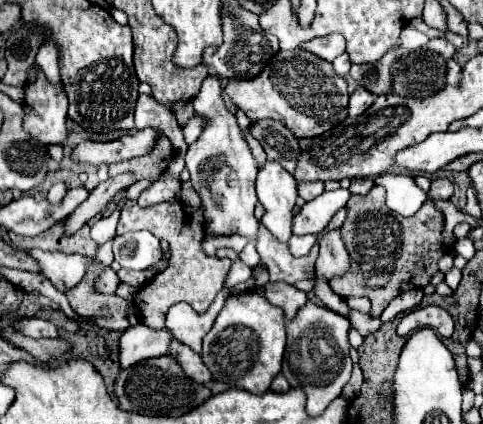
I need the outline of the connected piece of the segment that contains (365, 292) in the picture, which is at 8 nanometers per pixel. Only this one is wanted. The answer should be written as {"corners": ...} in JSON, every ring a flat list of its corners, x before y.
{"corners":[[373,186,367,196,351,196,347,202,347,220,341,226,341,236,351,254,347,274,329,282,339,296,365,296,371,300,371,316,381,316,385,306,405,290,425,288,437,274,437,262,445,254,443,226,445,218,427,200,417,214,403,218,385,206,385,188]]}

